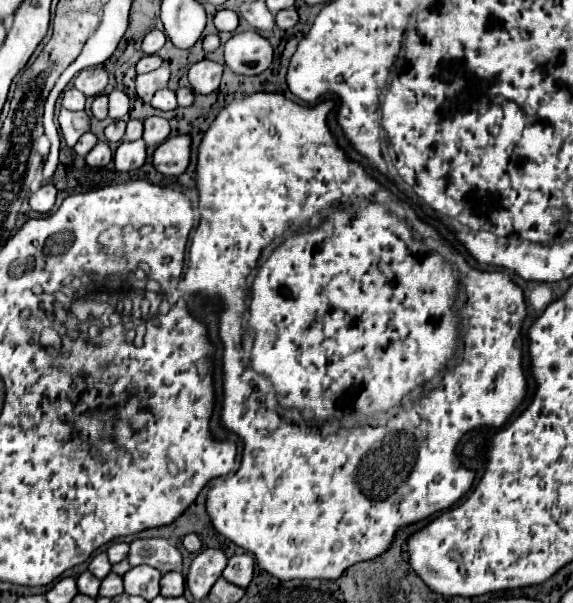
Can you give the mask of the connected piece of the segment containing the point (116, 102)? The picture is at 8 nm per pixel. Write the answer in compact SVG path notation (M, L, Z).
M114 90L108 94L110 98L110 108L108 108L108 116L112 120L120 120L128 114L128 96L122 90Z

